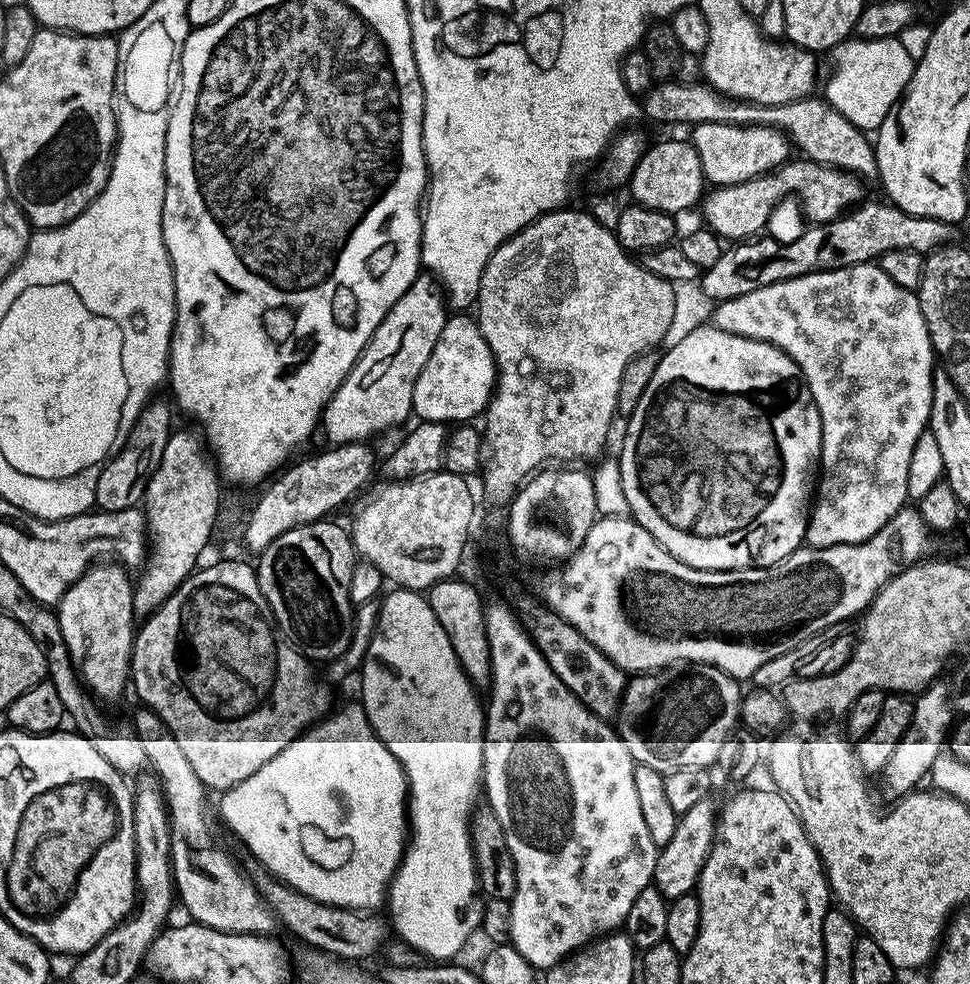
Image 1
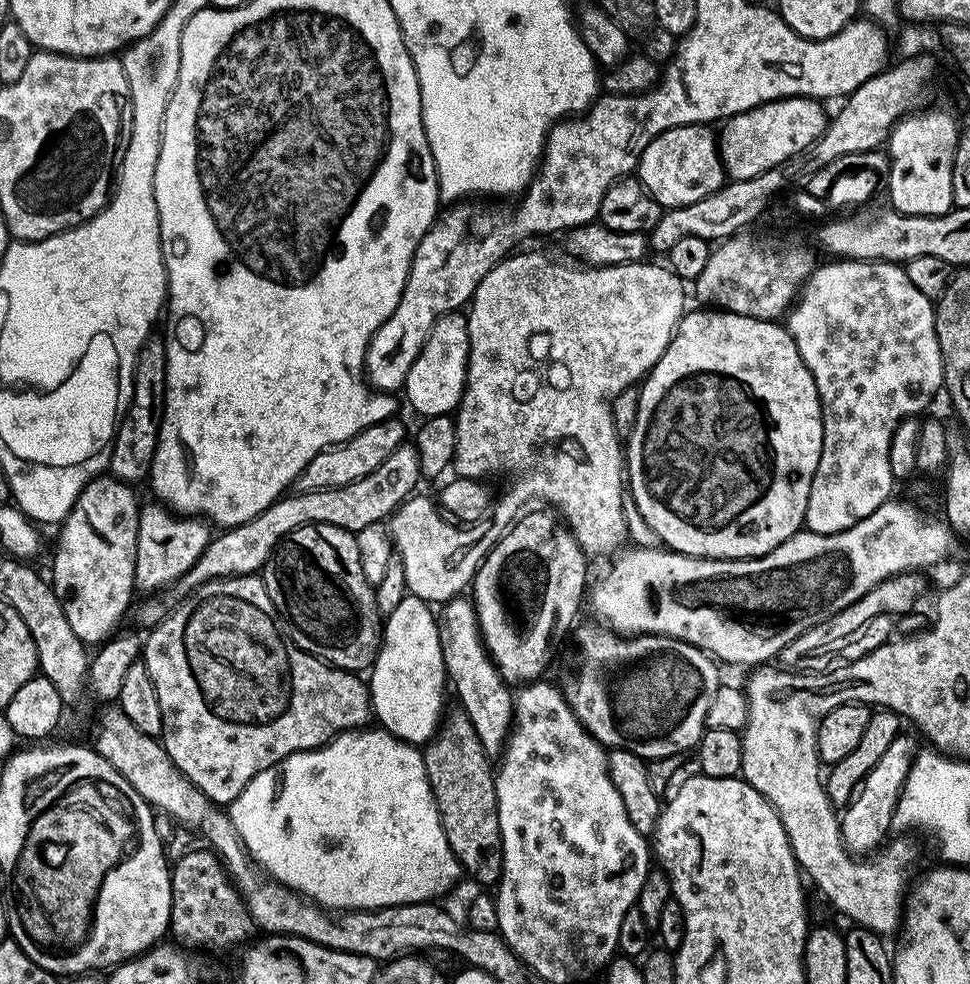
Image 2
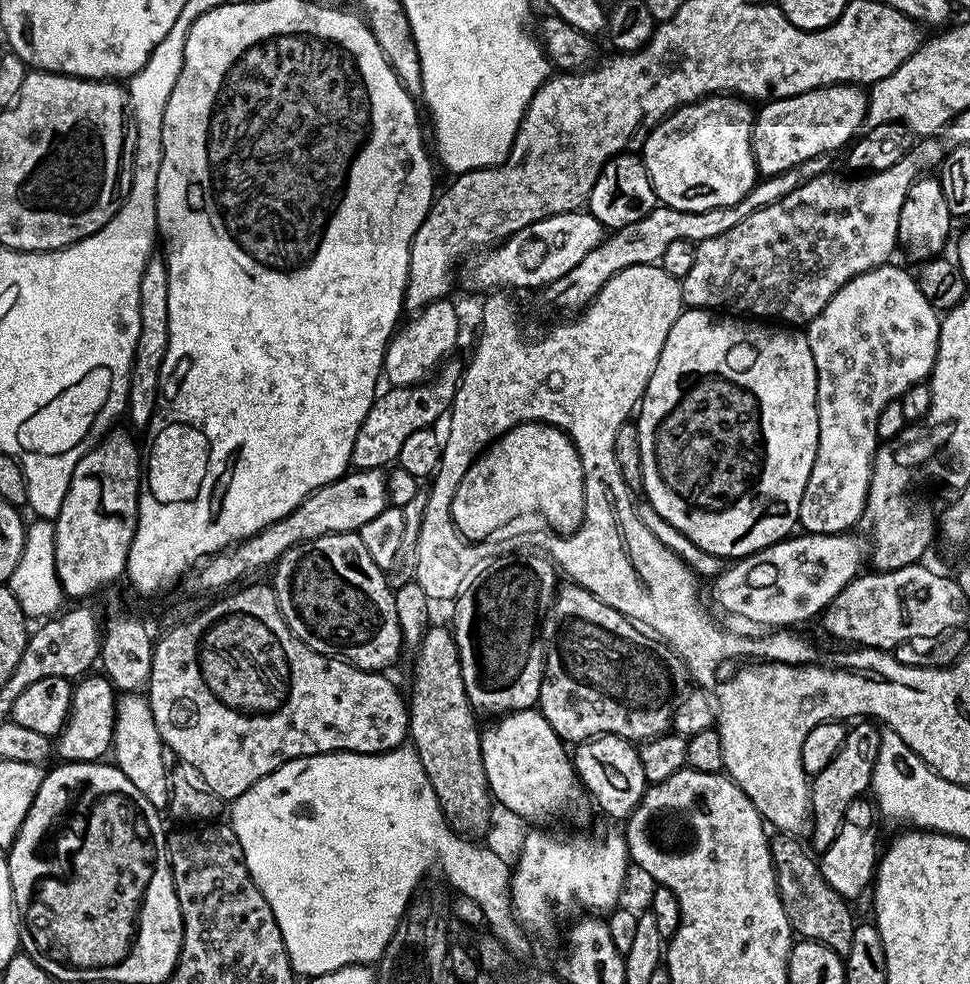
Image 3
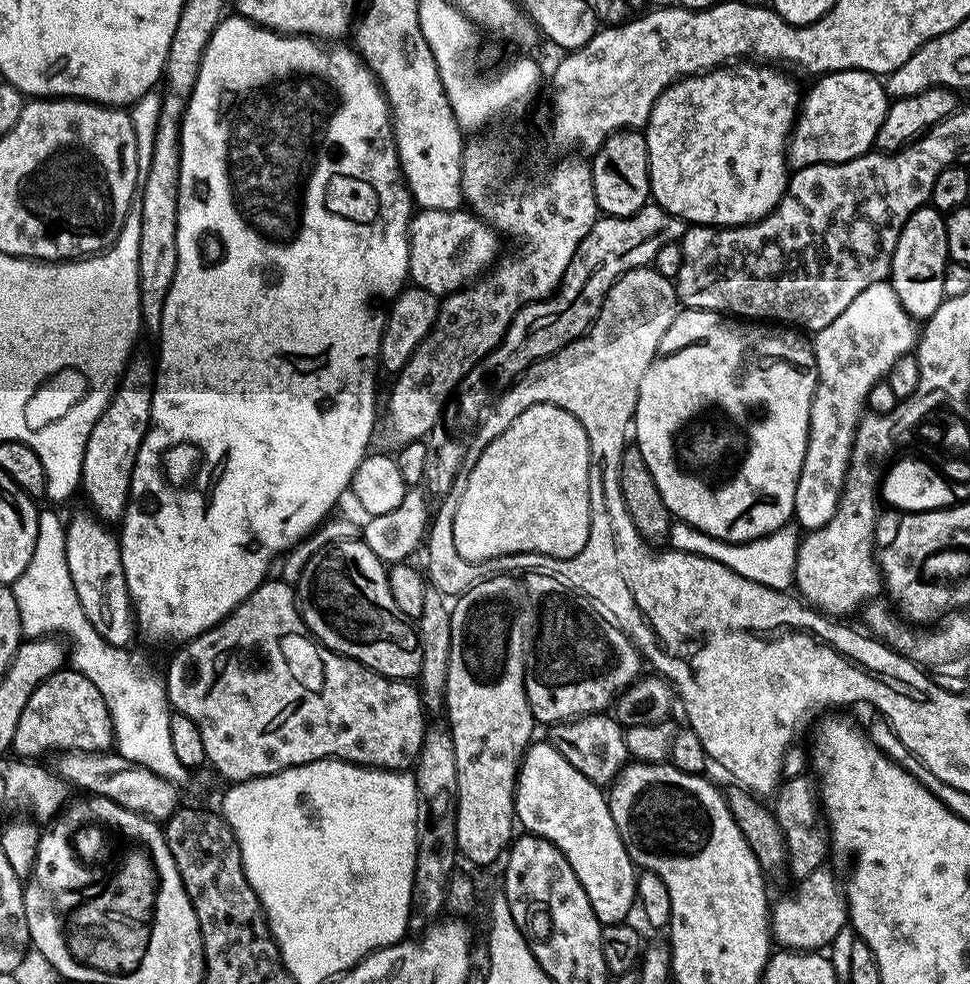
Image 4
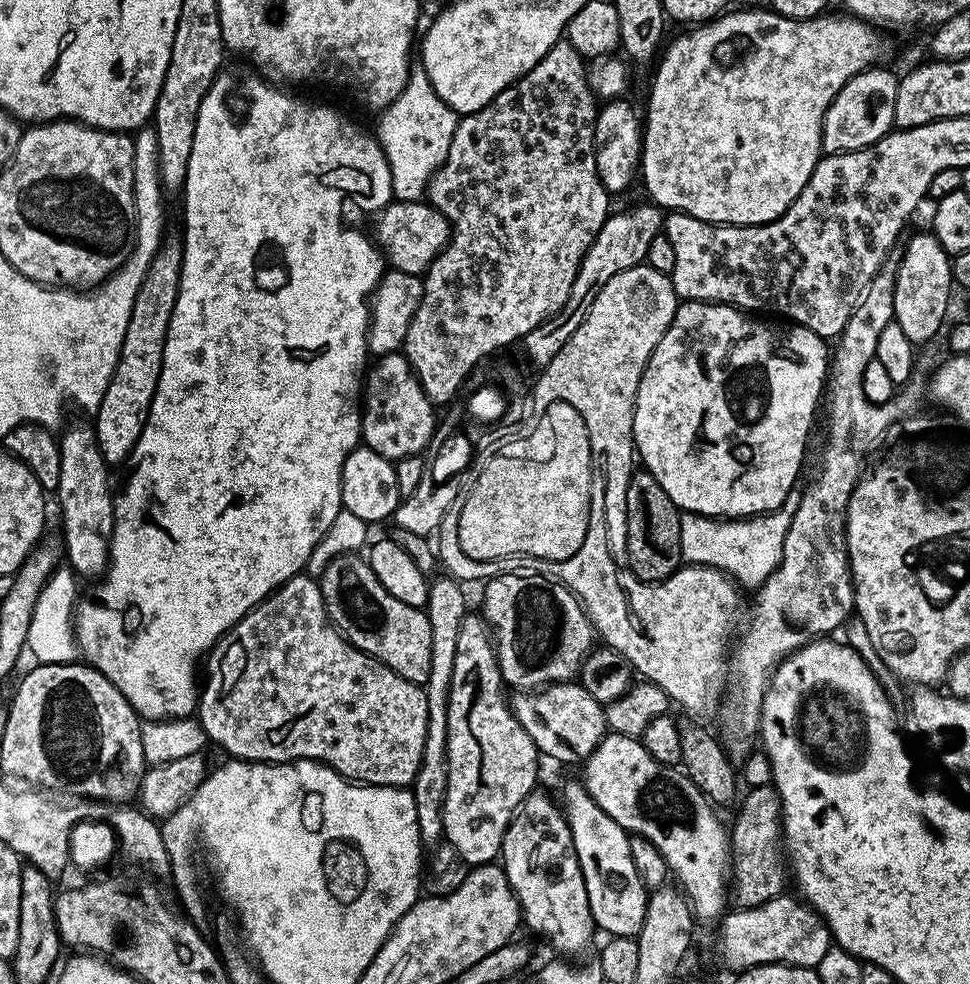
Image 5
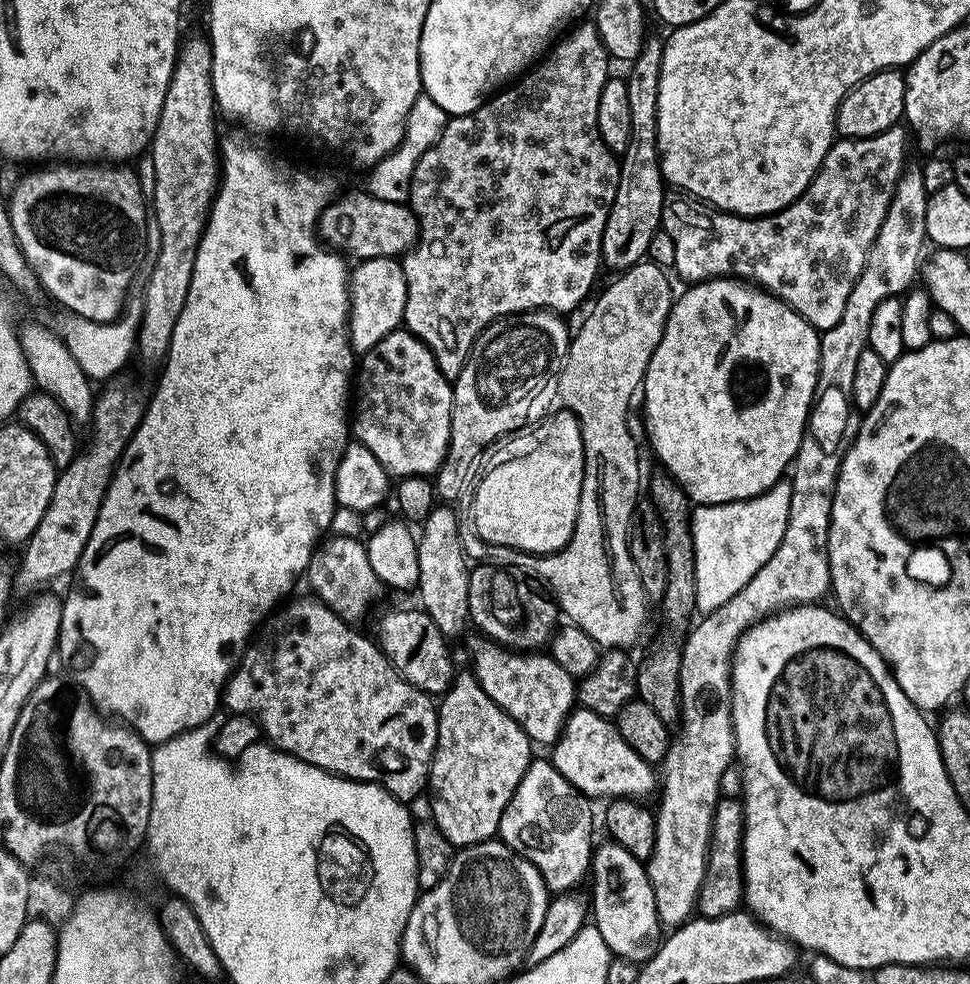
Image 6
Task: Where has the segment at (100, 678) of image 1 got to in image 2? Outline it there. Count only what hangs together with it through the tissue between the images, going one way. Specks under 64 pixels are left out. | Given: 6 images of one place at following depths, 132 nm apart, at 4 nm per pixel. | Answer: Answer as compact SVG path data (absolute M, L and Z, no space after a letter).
M111 474L97 475L82 489L70 514L58 528L60 545L52 556L50 583L58 594L58 602L62 602L62 610L66 610L66 618L70 618L74 634L78 634L78 638L86 646L103 644L121 627L120 619L123 618L124 611L132 600L132 592L134 593L136 588L134 562L138 542L138 522L142 511L142 504L136 501L136 491L133 485L126 484Z

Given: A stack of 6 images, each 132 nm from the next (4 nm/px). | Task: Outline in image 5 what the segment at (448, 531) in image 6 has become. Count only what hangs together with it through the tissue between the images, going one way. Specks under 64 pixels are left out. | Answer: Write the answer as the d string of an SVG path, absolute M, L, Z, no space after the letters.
M440 574L428 586L426 611L430 622L430 678L423 685L424 697L428 699L426 746L422 746L422 762L418 766L415 782L410 785L418 814L420 843L424 846L441 843L444 834L444 799L448 781L448 695L454 674L454 653L458 650L458 630L466 615L464 592L460 588L463 588L461 581L453 580L447 574Z

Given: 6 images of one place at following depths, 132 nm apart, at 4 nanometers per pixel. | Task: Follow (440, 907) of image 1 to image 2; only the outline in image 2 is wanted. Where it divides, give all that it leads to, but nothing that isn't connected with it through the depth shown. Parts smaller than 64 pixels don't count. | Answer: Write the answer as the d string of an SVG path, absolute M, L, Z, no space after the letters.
M405 595L383 621L380 649L370 669L372 711L379 727L399 740L417 746L427 744L436 735L446 711L446 673L442 646L438 642L437 619L437 613L428 601Z

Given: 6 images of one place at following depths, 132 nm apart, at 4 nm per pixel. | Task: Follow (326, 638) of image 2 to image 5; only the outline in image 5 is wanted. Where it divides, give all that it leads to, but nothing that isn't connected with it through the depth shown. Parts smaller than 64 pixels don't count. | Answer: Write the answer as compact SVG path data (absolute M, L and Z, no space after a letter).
M360 554L336 556L318 577L328 619L343 636L367 656L379 660L402 678L425 685L430 678L430 622L424 608L406 606L378 582L367 559Z

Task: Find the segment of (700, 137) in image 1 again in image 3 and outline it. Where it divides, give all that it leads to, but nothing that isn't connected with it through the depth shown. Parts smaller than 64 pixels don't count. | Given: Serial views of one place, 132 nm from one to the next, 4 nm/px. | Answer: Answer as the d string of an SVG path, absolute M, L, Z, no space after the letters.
M830 84L800 96L767 101L761 108L752 121L752 149L761 177L796 168L810 158L836 154L839 148L847 149L868 119L865 89L854 84Z

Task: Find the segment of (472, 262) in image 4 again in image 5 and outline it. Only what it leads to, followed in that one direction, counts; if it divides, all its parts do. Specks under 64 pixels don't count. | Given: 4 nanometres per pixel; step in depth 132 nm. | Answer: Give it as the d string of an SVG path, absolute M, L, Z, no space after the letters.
M396 200L381 208L375 220L376 247L395 271L411 276L423 277L450 239L448 219L433 204L424 200Z

